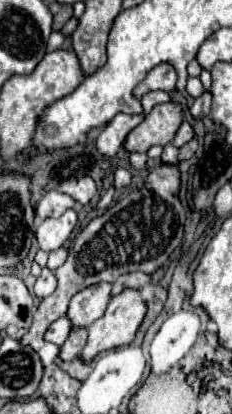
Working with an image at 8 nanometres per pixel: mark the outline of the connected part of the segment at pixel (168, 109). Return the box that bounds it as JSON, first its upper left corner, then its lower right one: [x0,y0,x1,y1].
[125,102,183,152]

